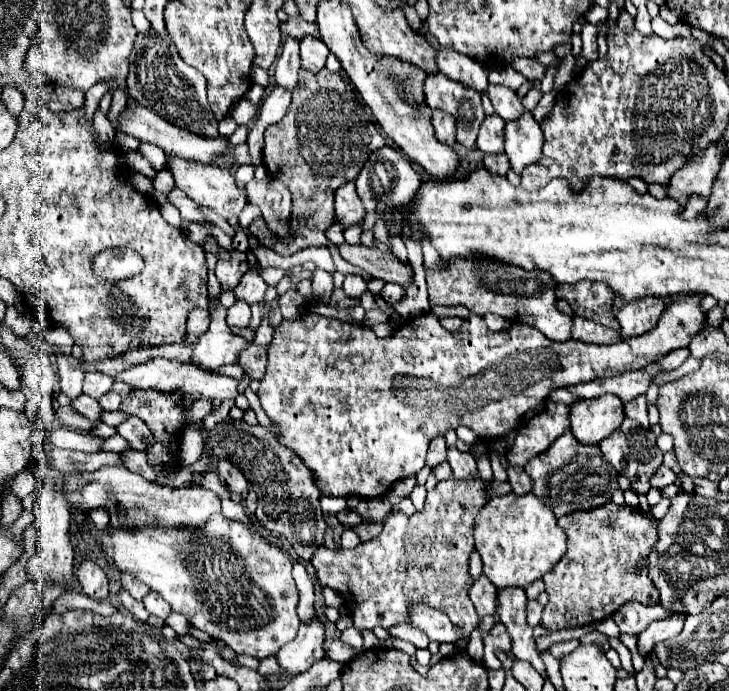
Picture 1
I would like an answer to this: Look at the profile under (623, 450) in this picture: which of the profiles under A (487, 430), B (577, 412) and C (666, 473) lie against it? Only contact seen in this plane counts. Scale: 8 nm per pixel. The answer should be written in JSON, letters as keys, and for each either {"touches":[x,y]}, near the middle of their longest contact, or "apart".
{"A":"apart","B":{"touches":[613,431]},"C":{"touches":[652,476]}}

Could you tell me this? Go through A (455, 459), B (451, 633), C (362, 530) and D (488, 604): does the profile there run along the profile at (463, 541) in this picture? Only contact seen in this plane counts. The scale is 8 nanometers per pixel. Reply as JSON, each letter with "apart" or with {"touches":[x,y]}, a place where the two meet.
{"A":{"touches":[464,479]},"B":{"touches":[437,610]},"C":{"touches":[374,537]},"D":{"touches":[472,601]}}

